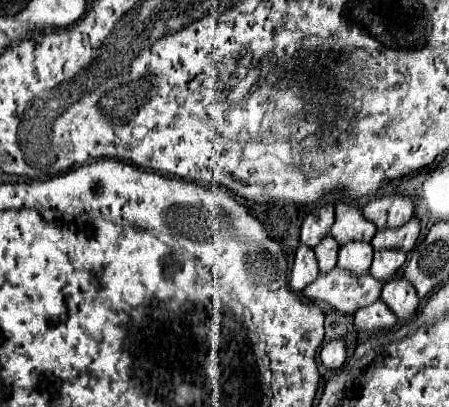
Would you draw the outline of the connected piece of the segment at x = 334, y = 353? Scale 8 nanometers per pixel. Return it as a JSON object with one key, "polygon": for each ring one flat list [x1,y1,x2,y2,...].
{"polygon":[[334,339,330,343,326,343,320,351,320,359,322,359,322,365,328,367,330,371,338,371,342,369,344,361,346,361,346,349,344,349,344,343,340,339]]}

